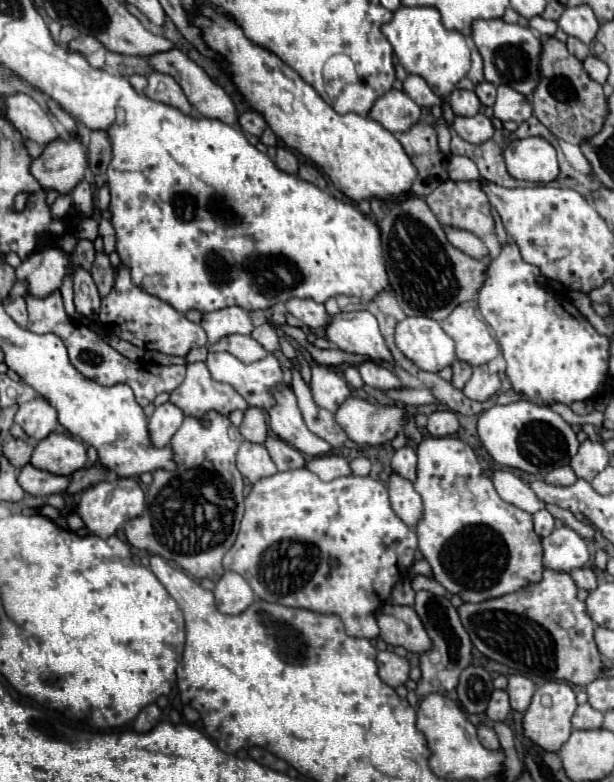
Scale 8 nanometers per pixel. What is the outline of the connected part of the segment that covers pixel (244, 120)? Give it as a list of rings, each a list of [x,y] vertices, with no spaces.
[[[244,112],[244,114],[240,114],[238,116],[238,126],[244,130],[244,132],[248,132],[248,134],[254,134],[254,136],[260,136],[262,134],[262,130],[266,128],[266,122],[264,122],[264,118],[258,114],[258,112]]]

